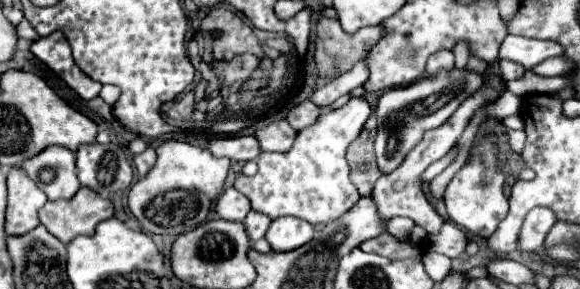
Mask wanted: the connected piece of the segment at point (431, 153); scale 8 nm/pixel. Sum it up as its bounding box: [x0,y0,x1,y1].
[373,73,505,235]

